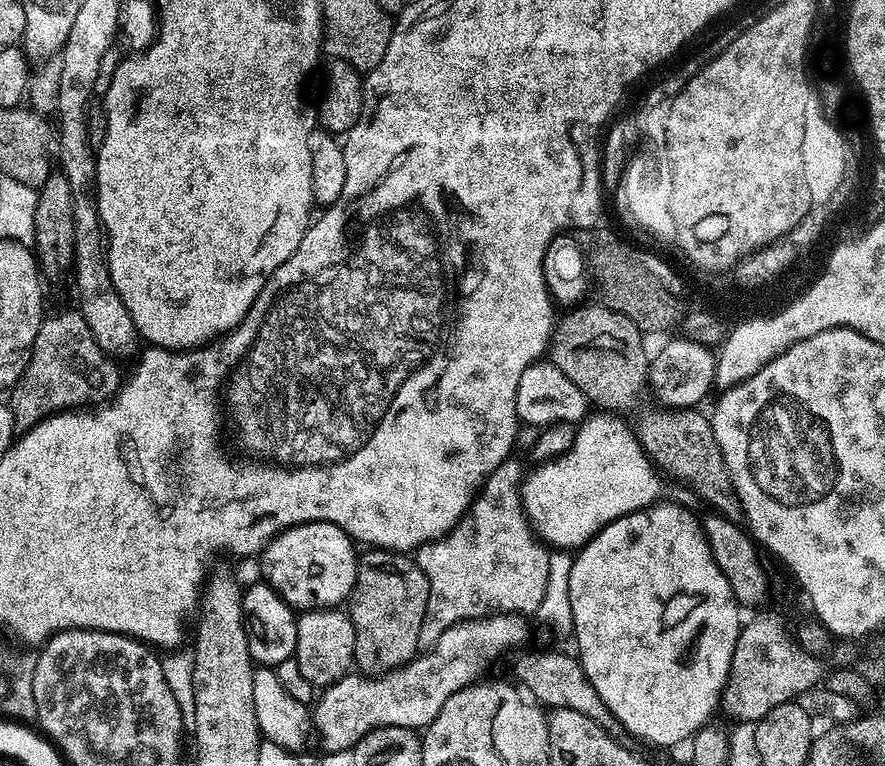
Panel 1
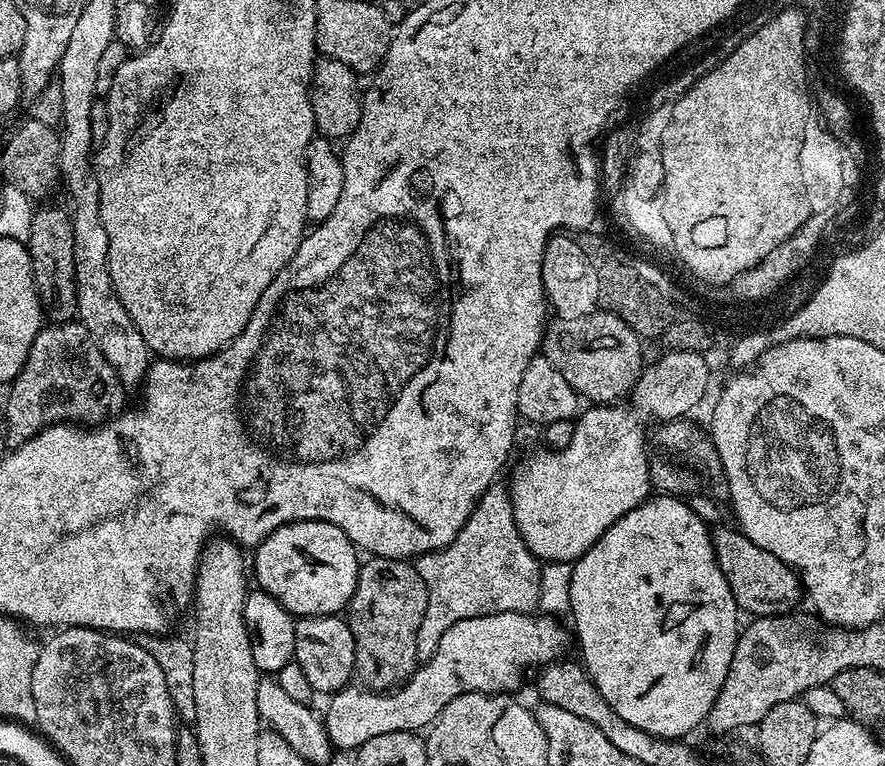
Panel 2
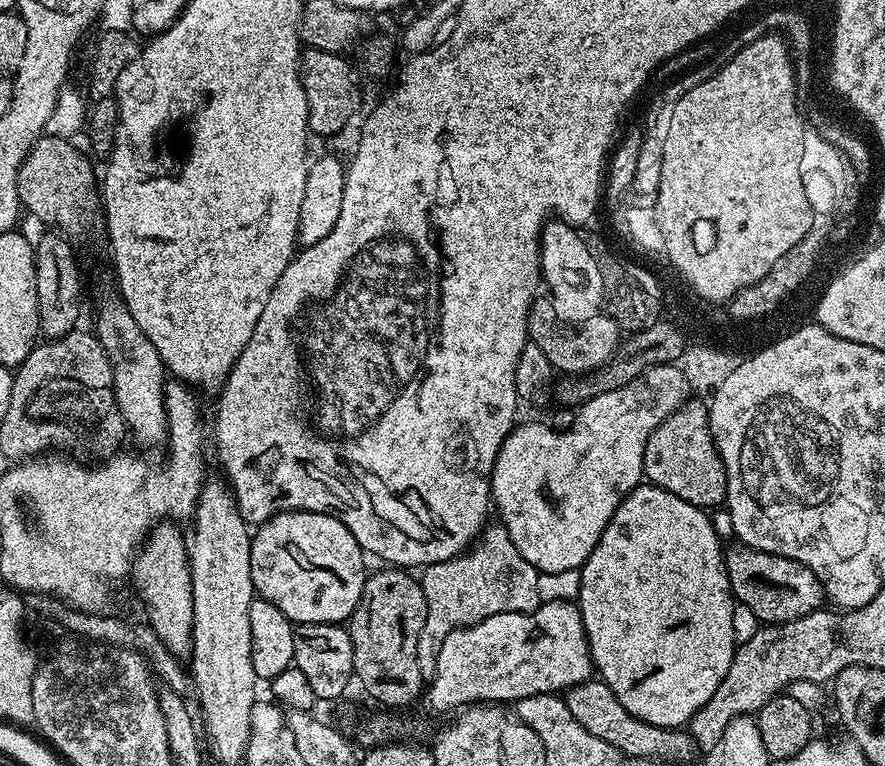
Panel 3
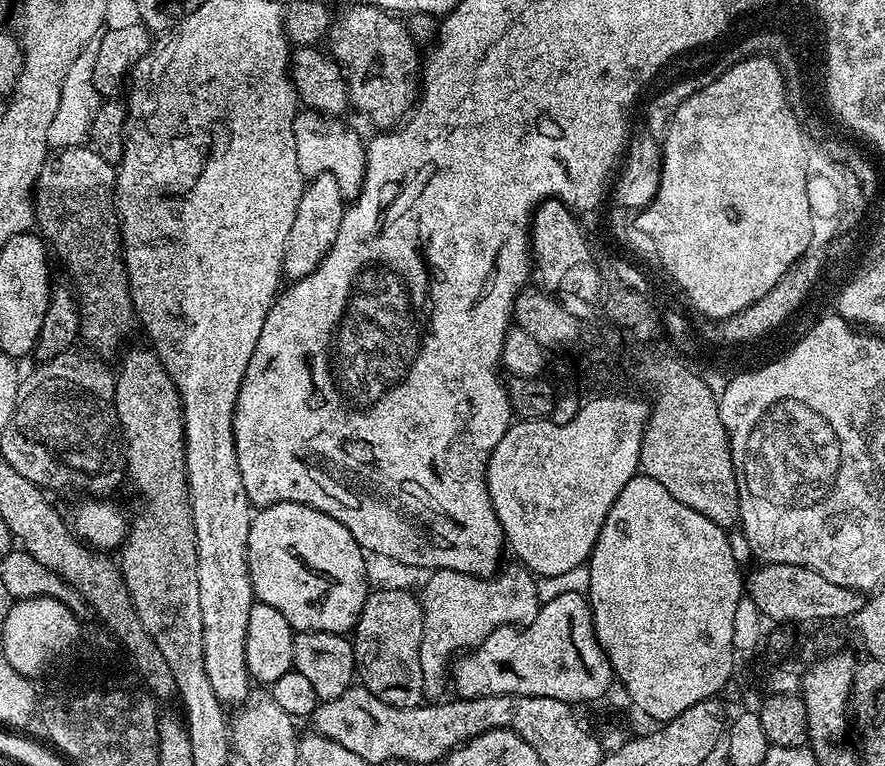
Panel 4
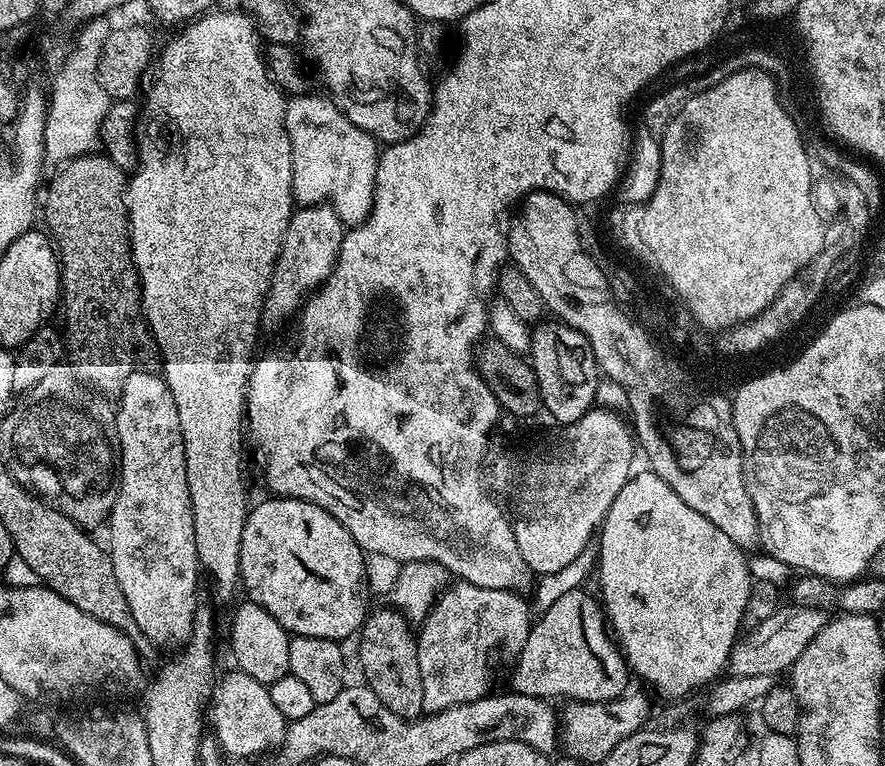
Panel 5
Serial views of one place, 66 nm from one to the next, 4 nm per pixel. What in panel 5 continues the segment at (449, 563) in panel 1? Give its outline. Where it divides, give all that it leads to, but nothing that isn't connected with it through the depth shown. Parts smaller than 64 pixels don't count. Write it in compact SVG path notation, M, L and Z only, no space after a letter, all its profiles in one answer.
M463 582L449 583L441 591L416 636L425 713L446 710L489 695L492 668L488 663L492 660L492 651L504 644L506 651L519 653L534 623L529 601L524 599L521 593L510 588L494 590Z

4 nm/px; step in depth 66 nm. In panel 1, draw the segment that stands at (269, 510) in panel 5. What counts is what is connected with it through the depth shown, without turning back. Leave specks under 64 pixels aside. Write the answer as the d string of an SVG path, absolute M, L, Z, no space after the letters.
M315 520L279 532L268 543L260 560L260 572L269 586L294 610L335 608L352 594L358 552L352 537L330 522Z

